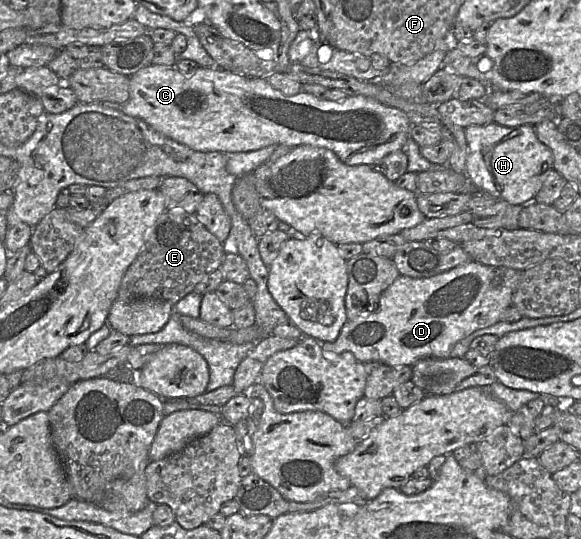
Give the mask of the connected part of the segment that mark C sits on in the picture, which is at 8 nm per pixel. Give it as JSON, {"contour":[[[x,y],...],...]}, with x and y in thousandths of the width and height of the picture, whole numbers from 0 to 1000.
{"contour":[[[258,119],[222,141],[222,184],[201,199],[213,212],[248,224],[275,249],[337,280],[399,286],[463,269],[501,275],[528,269],[566,276],[597,306],[640,308],[666,286],[692,278],[709,236],[692,204],[625,176],[575,189],[549,184],[520,165],[513,174],[496,178],[466,160],[456,145],[423,143],[380,126],[341,124],[330,137],[315,137],[301,122]]]}

